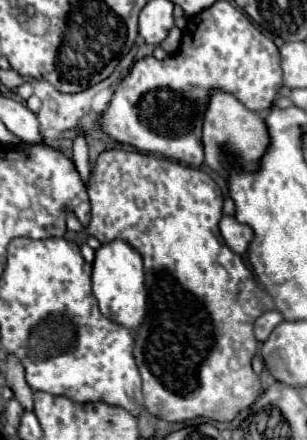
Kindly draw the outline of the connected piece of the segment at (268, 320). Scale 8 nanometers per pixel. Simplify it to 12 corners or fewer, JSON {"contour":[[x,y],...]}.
{"contour":[[267,311],[255,321],[253,333],[265,343],[269,333],[283,321],[279,311]]}

